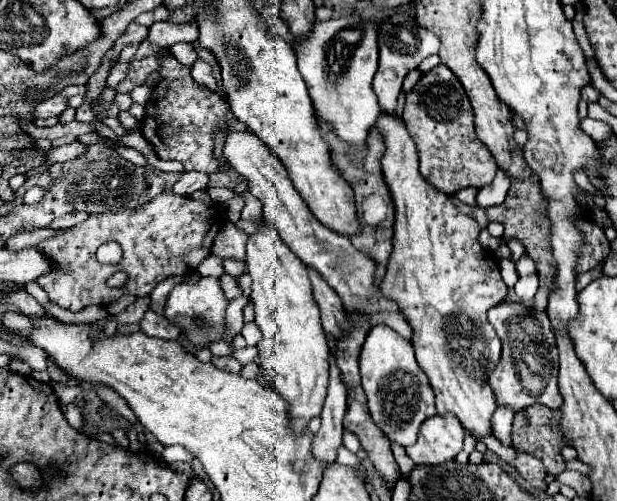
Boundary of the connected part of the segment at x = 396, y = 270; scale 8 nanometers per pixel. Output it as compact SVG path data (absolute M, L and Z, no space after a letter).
M380 113L376 121L376 129L382 133L386 151L382 157L382 173L384 181L390 189L394 201L394 251L388 263L388 271L382 281L384 297L398 301L398 307L406 321L414 327L414 351L420 369L428 375L430 385L436 393L436 411L438 415L454 413L466 431L474 435L490 435L492 423L490 417L496 409L494 393L488 385L488 375L496 367L500 359L500 339L492 325L486 319L486 311L504 301L508 287L500 277L498 259L478 243L480 227L478 223L460 213L452 199L436 189L430 189L418 171L418 151L416 145L404 127L398 115L390 117L388 113Z

